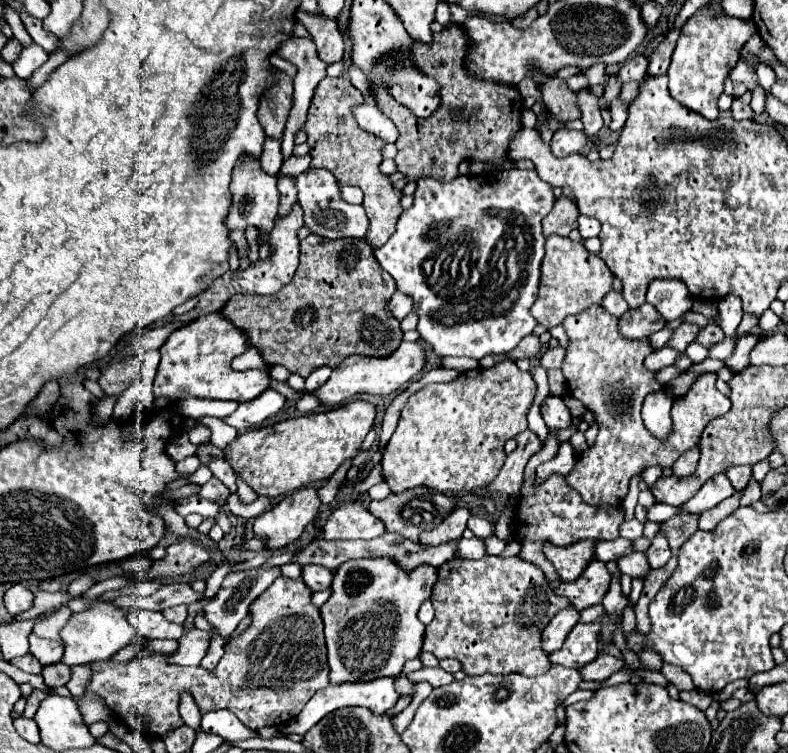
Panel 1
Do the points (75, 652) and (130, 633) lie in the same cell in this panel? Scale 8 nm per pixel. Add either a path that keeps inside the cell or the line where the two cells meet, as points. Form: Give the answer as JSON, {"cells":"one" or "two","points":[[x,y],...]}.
{"cells":"one","points":[[103,628]]}

